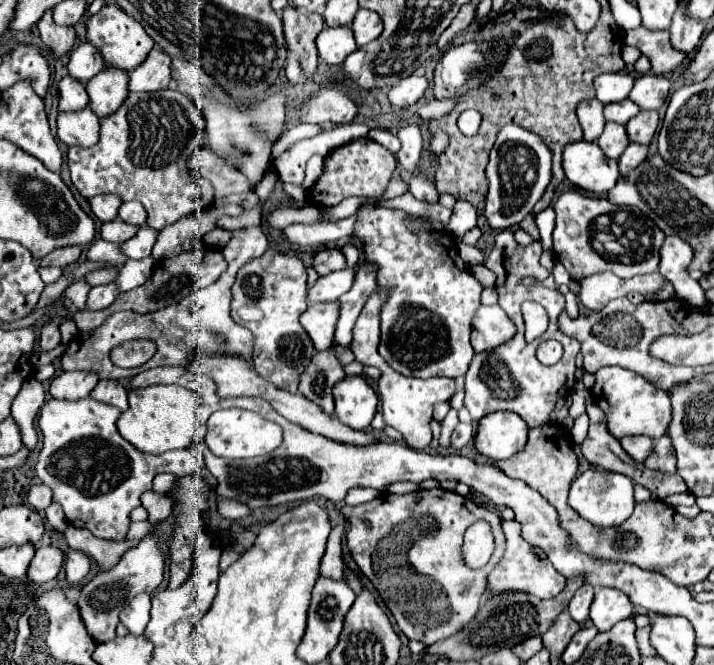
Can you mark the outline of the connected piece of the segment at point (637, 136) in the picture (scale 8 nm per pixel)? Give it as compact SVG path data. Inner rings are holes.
M639 111L637 117L633 117L633 121L629 121L629 125L625 125L627 135L631 141L639 143L639 145L649 145L655 131L659 125L659 117L657 111Z

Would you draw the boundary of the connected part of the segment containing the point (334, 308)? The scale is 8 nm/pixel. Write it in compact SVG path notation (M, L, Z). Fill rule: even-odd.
M337 301L315 303L301 315L301 325L313 339L317 351L325 351L329 349L329 345L333 345L337 317L339 317Z

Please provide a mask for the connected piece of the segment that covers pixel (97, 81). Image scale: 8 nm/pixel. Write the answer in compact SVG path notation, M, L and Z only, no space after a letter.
M105 67L97 77L93 77L87 83L91 111L99 119L107 117L109 113L115 113L121 107L121 103L125 101L125 97L129 95L127 83L129 83L127 71Z

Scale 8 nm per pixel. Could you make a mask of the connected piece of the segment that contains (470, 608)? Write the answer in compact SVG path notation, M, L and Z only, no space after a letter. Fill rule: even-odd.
M419 489L405 495L381 493L369 503L341 509L349 523L347 547L361 573L375 585L399 629L427 647L435 641L457 635L477 613L485 579L505 553L501 517L469 497L445 489ZM485 519L495 533L497 551L485 569L469 569L461 557L463 533L473 523Z

